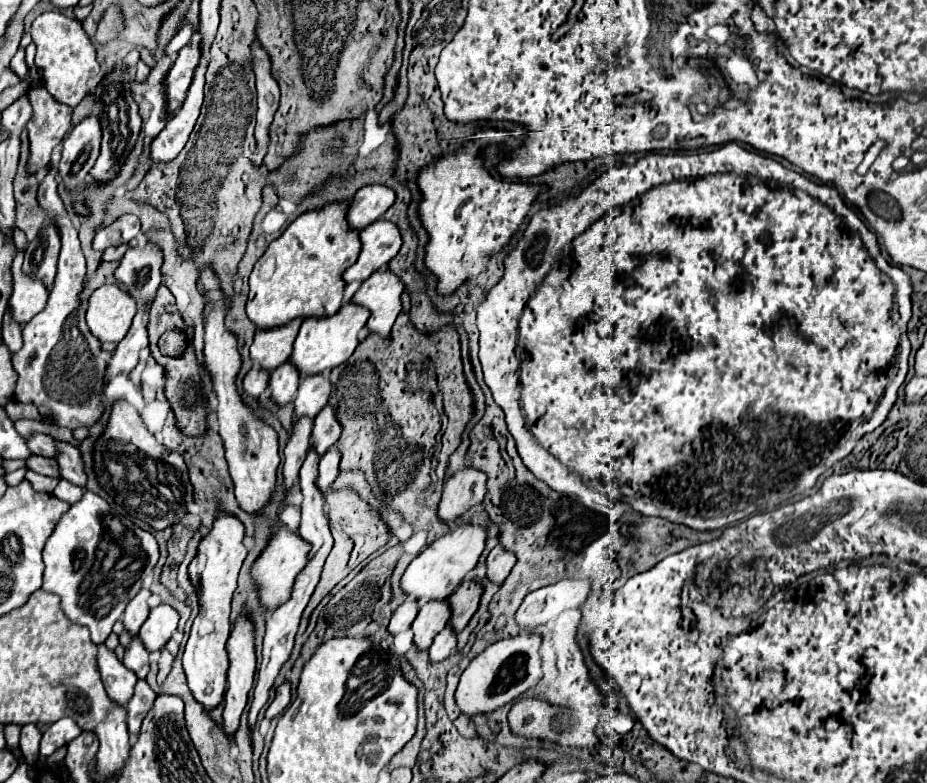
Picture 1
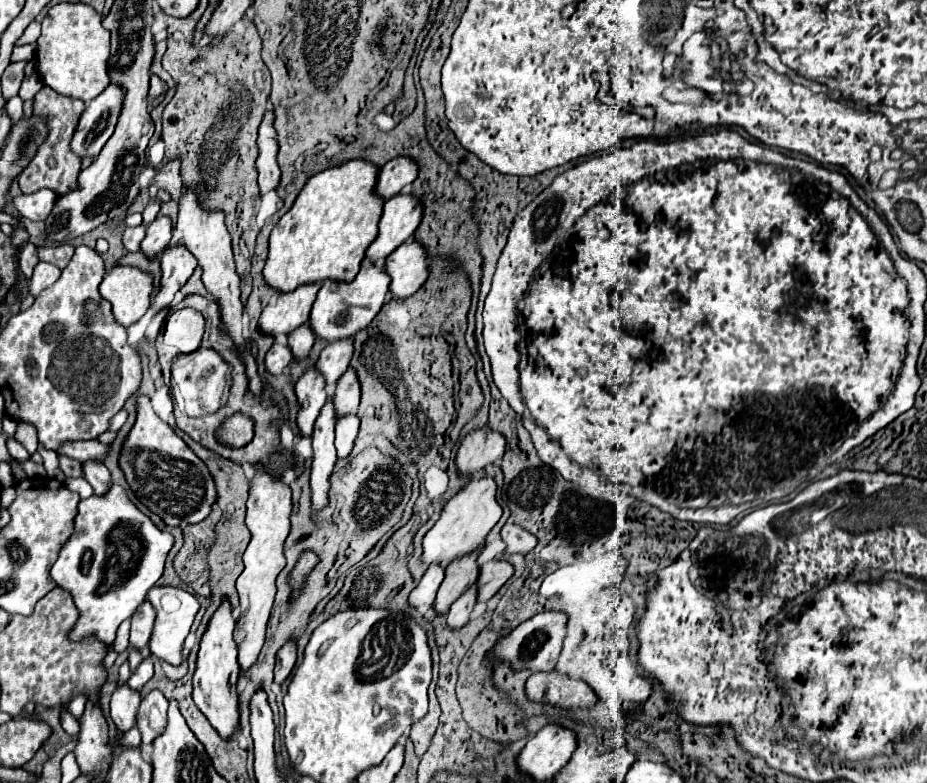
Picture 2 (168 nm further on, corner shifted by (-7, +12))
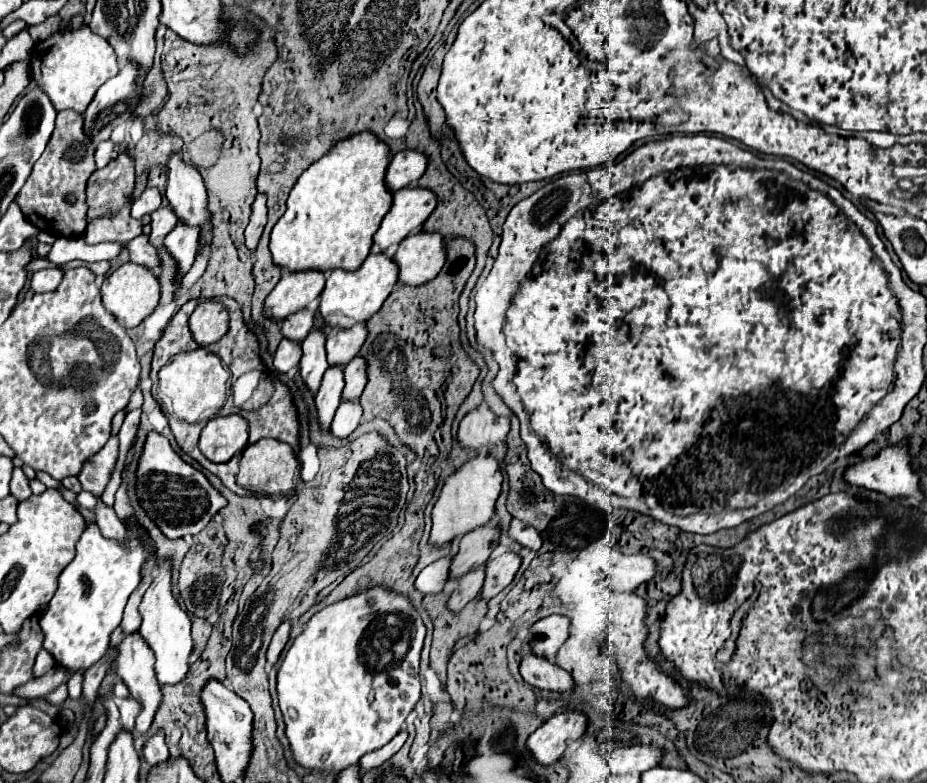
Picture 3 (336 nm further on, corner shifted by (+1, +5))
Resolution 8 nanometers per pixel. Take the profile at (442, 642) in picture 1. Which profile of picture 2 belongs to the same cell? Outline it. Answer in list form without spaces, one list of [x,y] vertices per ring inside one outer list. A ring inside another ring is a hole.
[[[471,586],[459,600],[453,602],[453,606],[447,612],[447,626],[451,626],[451,630],[459,630],[459,626],[465,626],[469,622],[469,612],[473,610],[477,600],[477,590],[475,586]]]

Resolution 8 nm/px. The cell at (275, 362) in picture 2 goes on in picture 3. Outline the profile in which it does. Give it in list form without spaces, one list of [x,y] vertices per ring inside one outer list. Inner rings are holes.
[[[283,339],[275,351],[275,369],[279,373],[287,373],[289,369],[297,367],[301,361],[301,345],[297,341],[291,341],[291,339]]]

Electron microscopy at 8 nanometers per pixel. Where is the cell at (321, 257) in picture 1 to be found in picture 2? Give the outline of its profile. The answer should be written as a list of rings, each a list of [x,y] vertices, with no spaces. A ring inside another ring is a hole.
[[[345,162],[309,178],[307,186],[299,192],[293,208],[279,220],[269,238],[269,256],[263,276],[275,292],[287,294],[303,284],[315,284],[325,280],[351,282],[357,276],[365,250],[377,236],[377,222],[383,208],[383,200],[377,198],[373,192],[377,172],[379,170],[369,162]]]

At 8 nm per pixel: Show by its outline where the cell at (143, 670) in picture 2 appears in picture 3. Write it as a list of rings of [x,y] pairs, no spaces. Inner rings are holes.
[[[133,697],[121,699],[119,701],[119,711],[121,711],[121,723],[123,723],[123,731],[133,733],[135,731],[135,717],[139,713],[139,701]]]

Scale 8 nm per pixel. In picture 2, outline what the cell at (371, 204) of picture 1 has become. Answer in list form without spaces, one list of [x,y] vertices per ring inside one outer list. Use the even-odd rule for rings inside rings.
[[[395,158],[379,170],[375,194],[383,200],[389,200],[403,188],[407,188],[415,178],[417,178],[415,162],[409,158]]]

